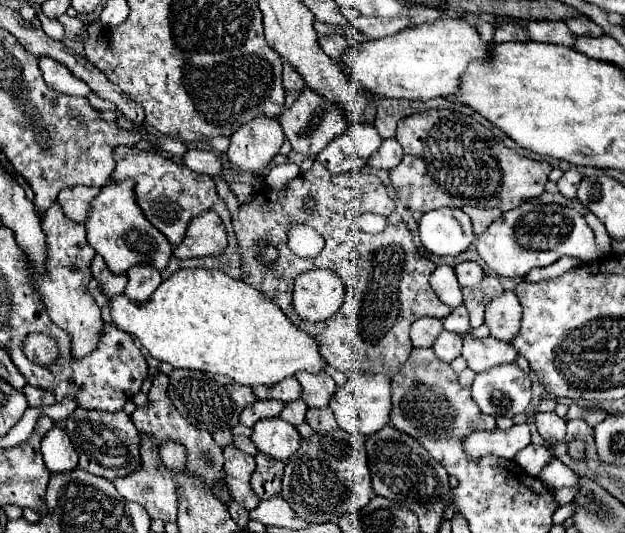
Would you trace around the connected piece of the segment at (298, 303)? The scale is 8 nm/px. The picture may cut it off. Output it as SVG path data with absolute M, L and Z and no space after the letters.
M310 270L294 280L292 306L306 322L324 322L342 306L344 288L330 270Z

